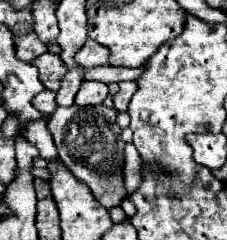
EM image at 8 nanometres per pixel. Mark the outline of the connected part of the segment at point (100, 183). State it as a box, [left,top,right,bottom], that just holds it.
[48,106,126,206]

